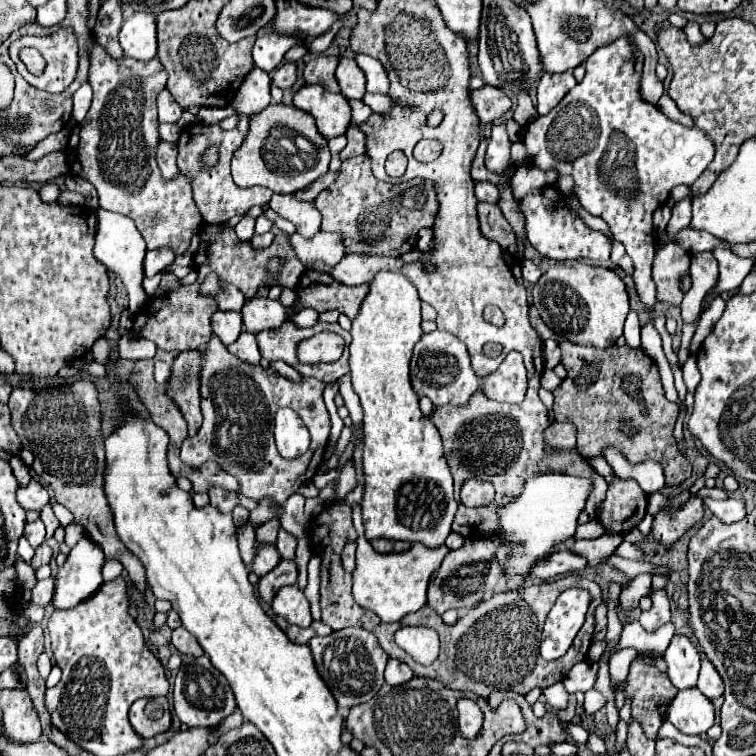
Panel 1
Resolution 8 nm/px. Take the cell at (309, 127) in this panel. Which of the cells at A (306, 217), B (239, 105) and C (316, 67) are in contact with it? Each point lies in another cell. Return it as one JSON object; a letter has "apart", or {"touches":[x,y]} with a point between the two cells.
{"A":{"touches":[282,193]},"B":{"touches":[252,115]},"C":"apart"}

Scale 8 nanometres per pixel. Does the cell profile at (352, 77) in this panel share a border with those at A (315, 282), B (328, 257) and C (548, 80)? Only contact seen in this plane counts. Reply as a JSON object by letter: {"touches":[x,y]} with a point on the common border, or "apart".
{"A":"apart","B":"apart","C":"apart"}

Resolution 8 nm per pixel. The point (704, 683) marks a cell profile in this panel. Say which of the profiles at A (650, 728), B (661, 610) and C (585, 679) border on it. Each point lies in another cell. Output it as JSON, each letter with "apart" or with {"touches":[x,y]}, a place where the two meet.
{"A":"apart","B":"apart","C":"apart"}

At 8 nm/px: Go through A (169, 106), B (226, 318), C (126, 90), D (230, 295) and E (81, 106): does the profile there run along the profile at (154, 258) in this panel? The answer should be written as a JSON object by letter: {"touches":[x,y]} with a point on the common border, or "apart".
{"A":"apart","B":"apart","C":{"touches":[163,247]},"D":"apart","E":"apart"}

